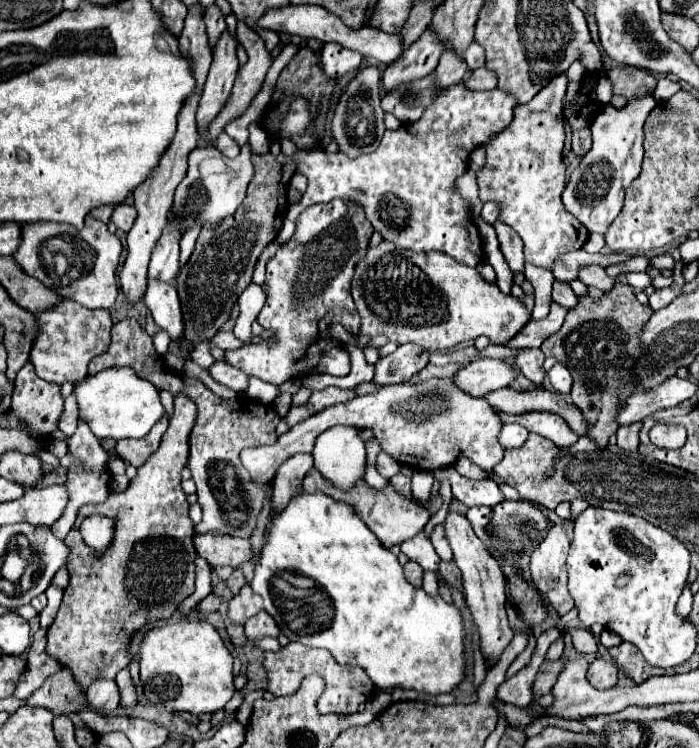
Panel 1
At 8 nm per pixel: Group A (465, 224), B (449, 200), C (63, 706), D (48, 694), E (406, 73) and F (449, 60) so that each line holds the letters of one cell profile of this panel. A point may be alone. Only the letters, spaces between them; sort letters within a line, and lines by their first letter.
A B
C D
E
F

